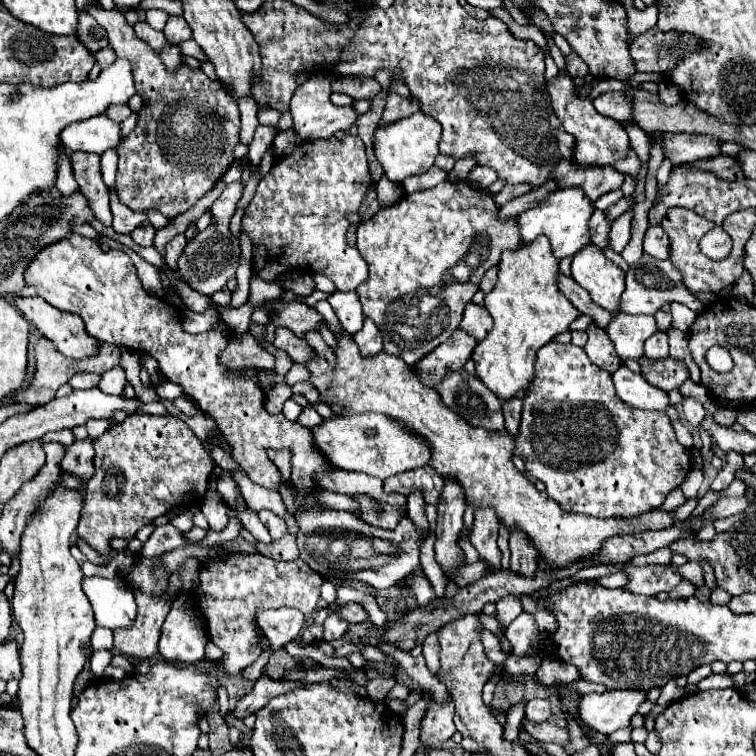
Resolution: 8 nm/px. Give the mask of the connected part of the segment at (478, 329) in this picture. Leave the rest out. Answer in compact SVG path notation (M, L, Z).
M473 302L467 304L461 326L459 326L461 330L469 332L477 342L481 342L489 334L491 326L493 326L493 320L491 320L489 312L483 306L475 306Z

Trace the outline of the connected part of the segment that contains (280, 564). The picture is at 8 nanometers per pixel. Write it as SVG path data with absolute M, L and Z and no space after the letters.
M229 552L223 560L207 562L205 566L207 570L201 570L199 584L193 590L193 598L201 616L205 618L209 638L223 650L223 678L218 684L217 702L221 706L221 716L227 718L231 712L231 700L227 692L229 680L263 654L263 646L257 634L255 612L259 608L267 610L289 604L309 616L317 608L323 578L315 570L311 570L301 558L285 562L261 554L243 552Z

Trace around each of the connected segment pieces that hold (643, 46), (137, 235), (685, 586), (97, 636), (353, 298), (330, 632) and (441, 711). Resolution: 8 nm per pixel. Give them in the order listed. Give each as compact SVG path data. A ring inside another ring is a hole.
M657 28L637 36L629 48L637 72L667 74L675 66L681 52L695 48L699 42L693 36L681 36L677 32L659 32Z
M147 222L147 228L135 228L135 230L131 232L131 236L133 236L133 240L135 240L137 244L141 244L141 246L151 246L151 244L153 244L153 238L155 238L155 228Z
M683 578L683 582L677 588L673 588L673 592L669 592L669 598L689 598L693 594L695 594L695 586Z
M95 628L91 644L93 644L93 650L111 650L113 648L113 632L109 628Z
M339 290L333 292L329 296L329 304L333 306L339 322L349 334L357 334L361 330L365 316L361 312L361 300L355 290L353 292L339 292Z
M331 612L323 626L325 626L325 640L335 640L347 630L349 624L345 624L345 620L341 620L341 616L337 616L337 612Z
M433 702L421 722L420 743L437 747L441 745L441 742L449 740L453 736L453 732L457 730L453 724L453 714L455 714L453 702L445 704L445 706Z

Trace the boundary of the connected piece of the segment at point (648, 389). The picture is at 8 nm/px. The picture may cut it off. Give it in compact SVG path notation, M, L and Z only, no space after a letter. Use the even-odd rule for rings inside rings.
M625 364L617 372L613 372L613 382L617 396L633 408L665 412L669 406L673 406L665 390L649 384L641 374L629 370Z

